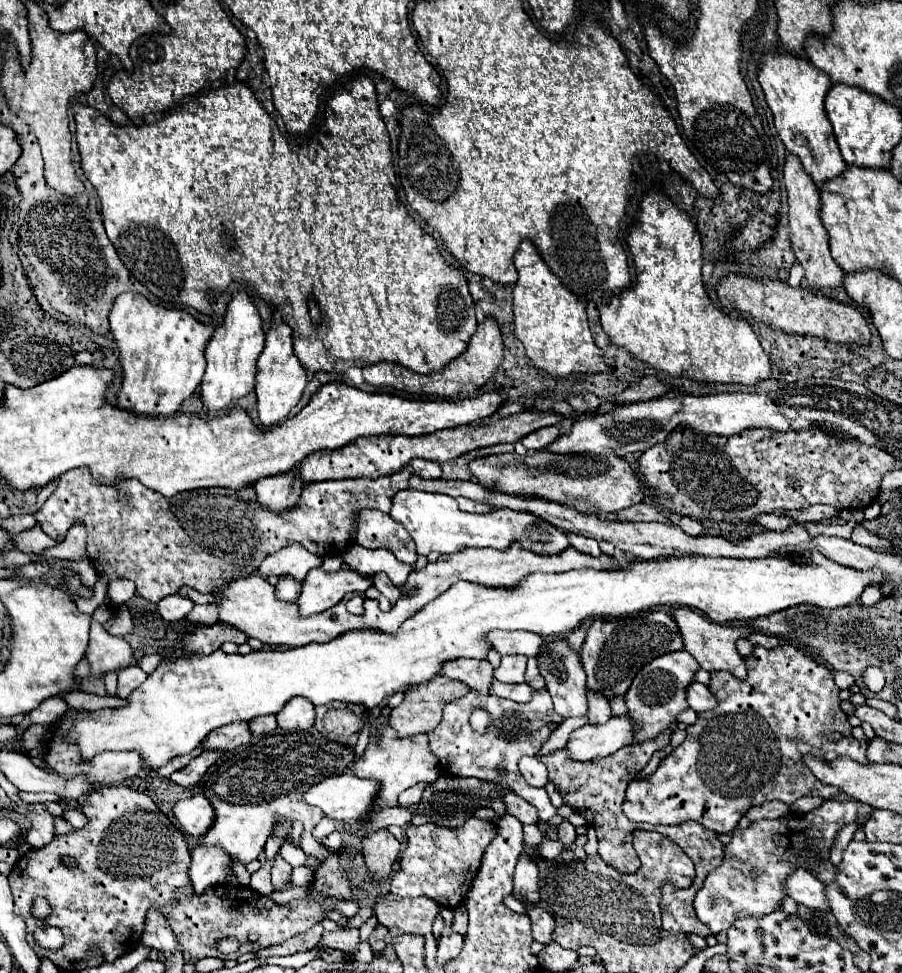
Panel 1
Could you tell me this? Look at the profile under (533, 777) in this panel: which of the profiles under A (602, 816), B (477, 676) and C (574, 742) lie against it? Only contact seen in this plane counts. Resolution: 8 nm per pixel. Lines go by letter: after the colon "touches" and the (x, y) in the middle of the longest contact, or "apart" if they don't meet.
A: touches (545, 766)
B: apart
C: apart

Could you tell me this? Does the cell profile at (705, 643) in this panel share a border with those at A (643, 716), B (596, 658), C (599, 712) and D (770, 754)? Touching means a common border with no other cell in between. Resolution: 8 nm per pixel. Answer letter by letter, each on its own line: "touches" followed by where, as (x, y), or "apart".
A: touches (693, 657)
B: touches (679, 630)
C: apart
D: touches (732, 674)

